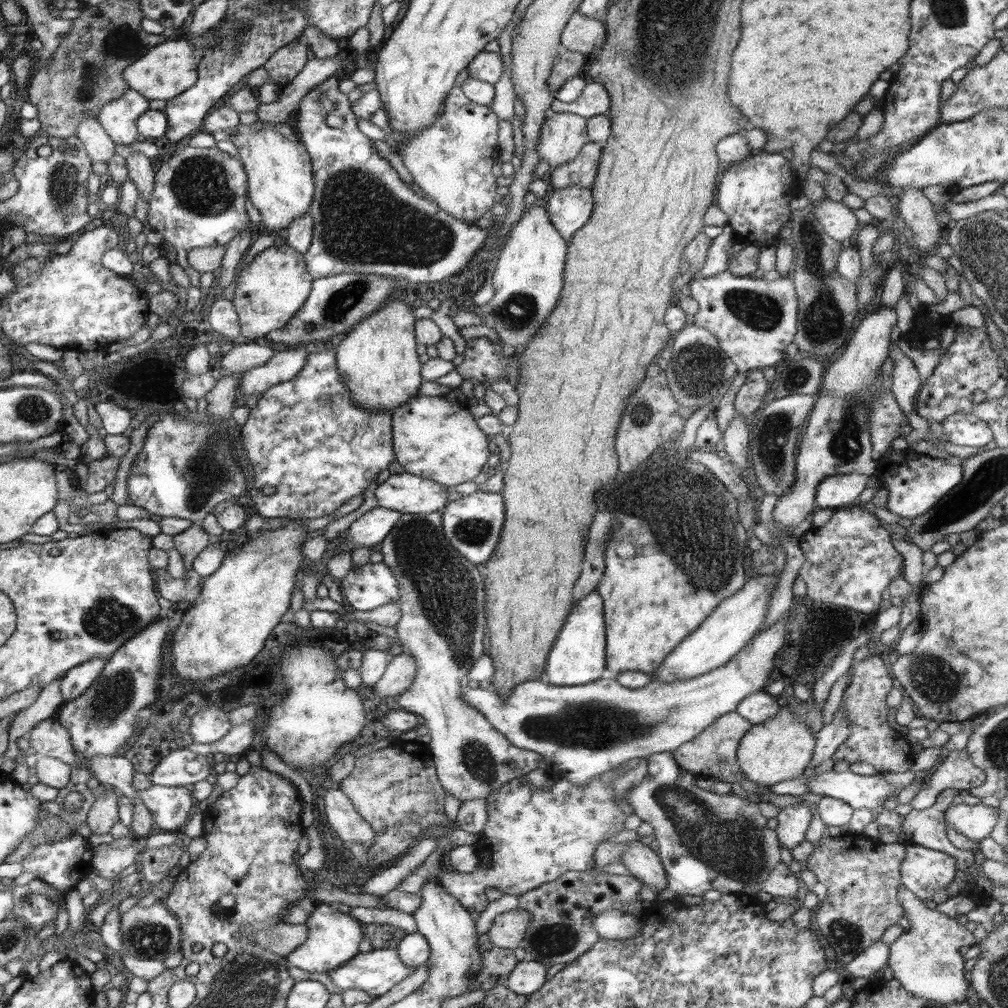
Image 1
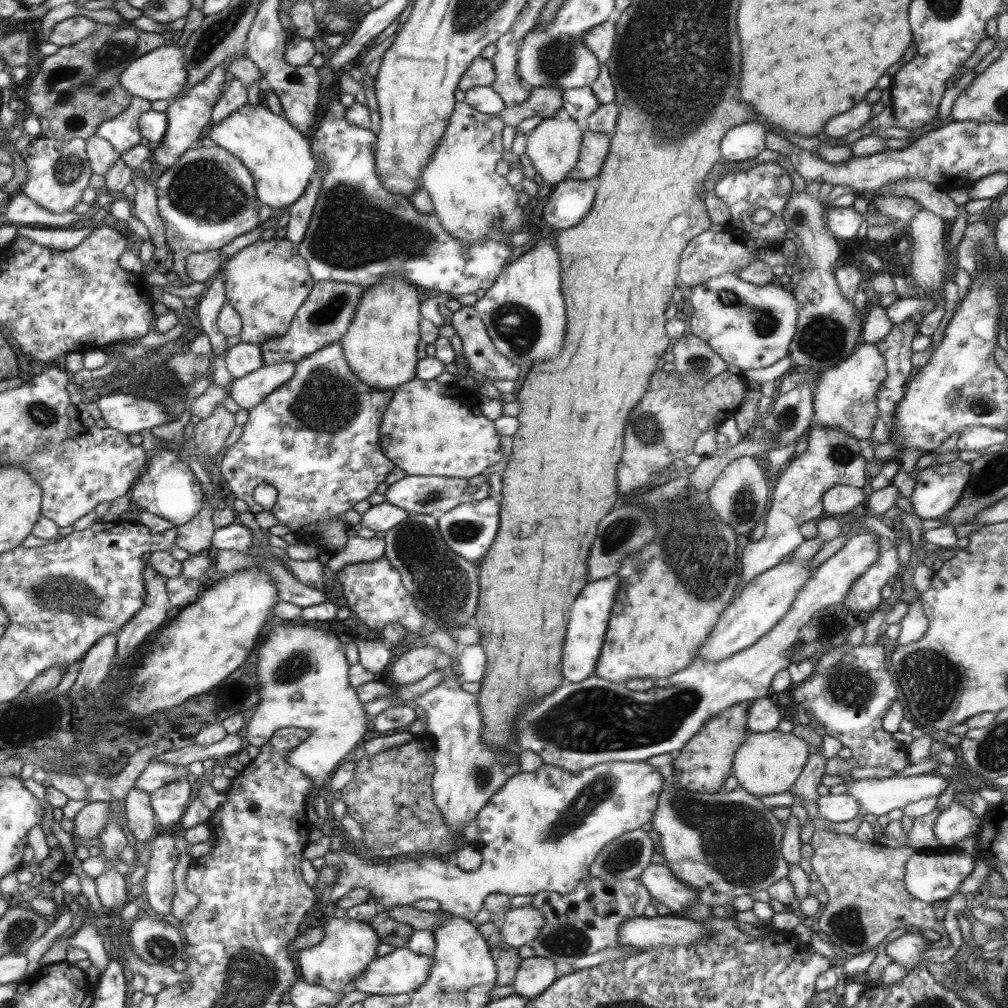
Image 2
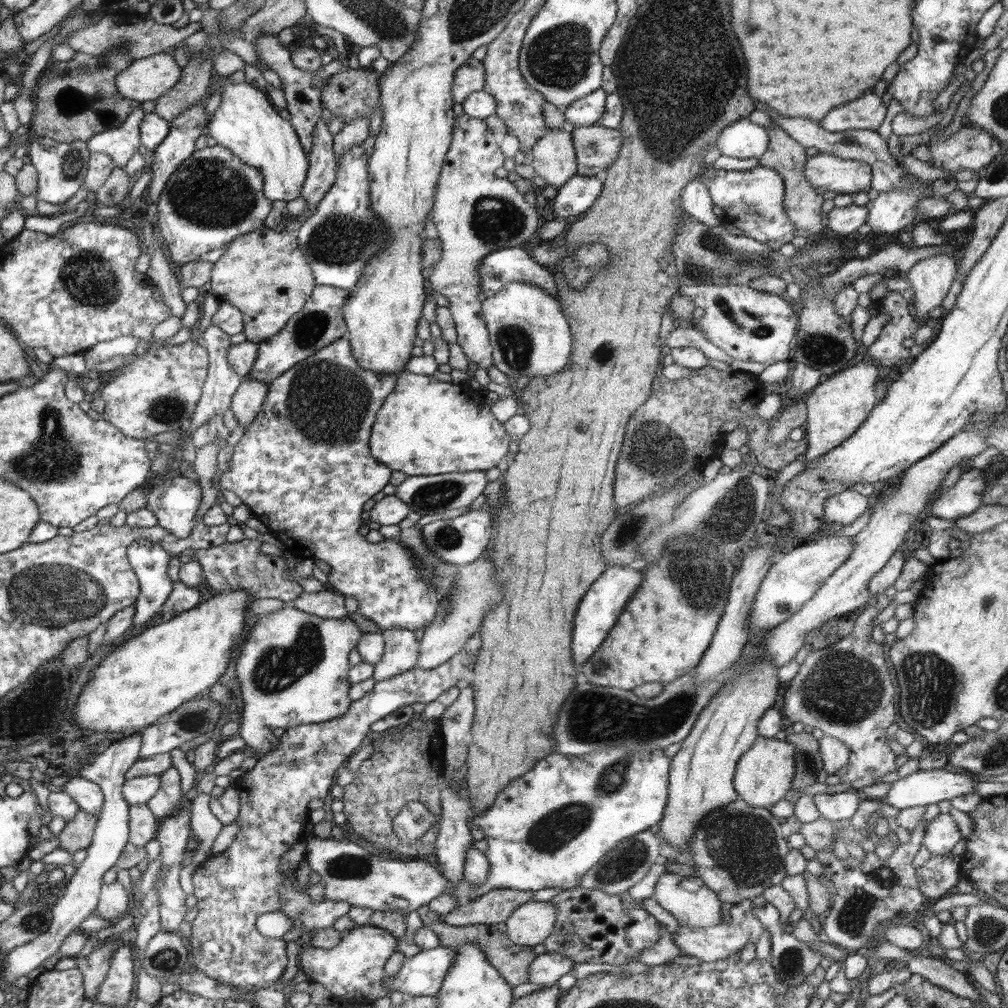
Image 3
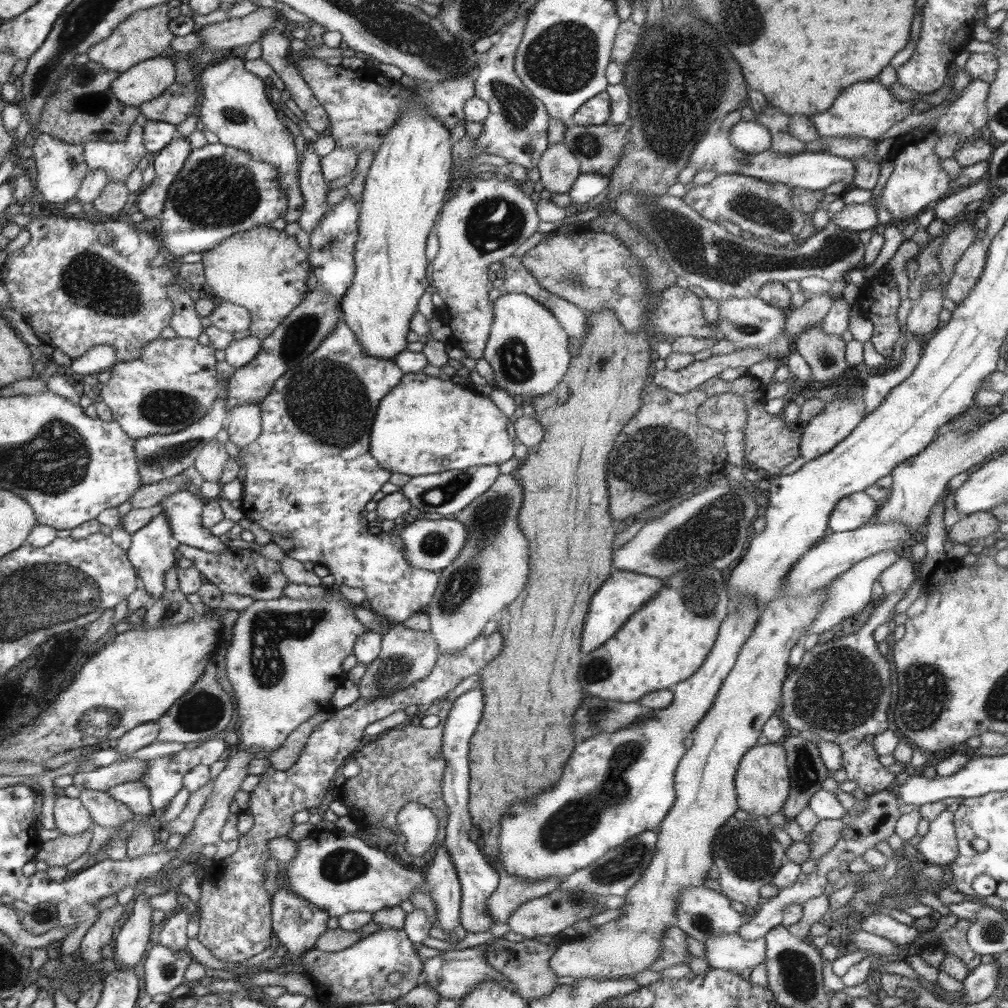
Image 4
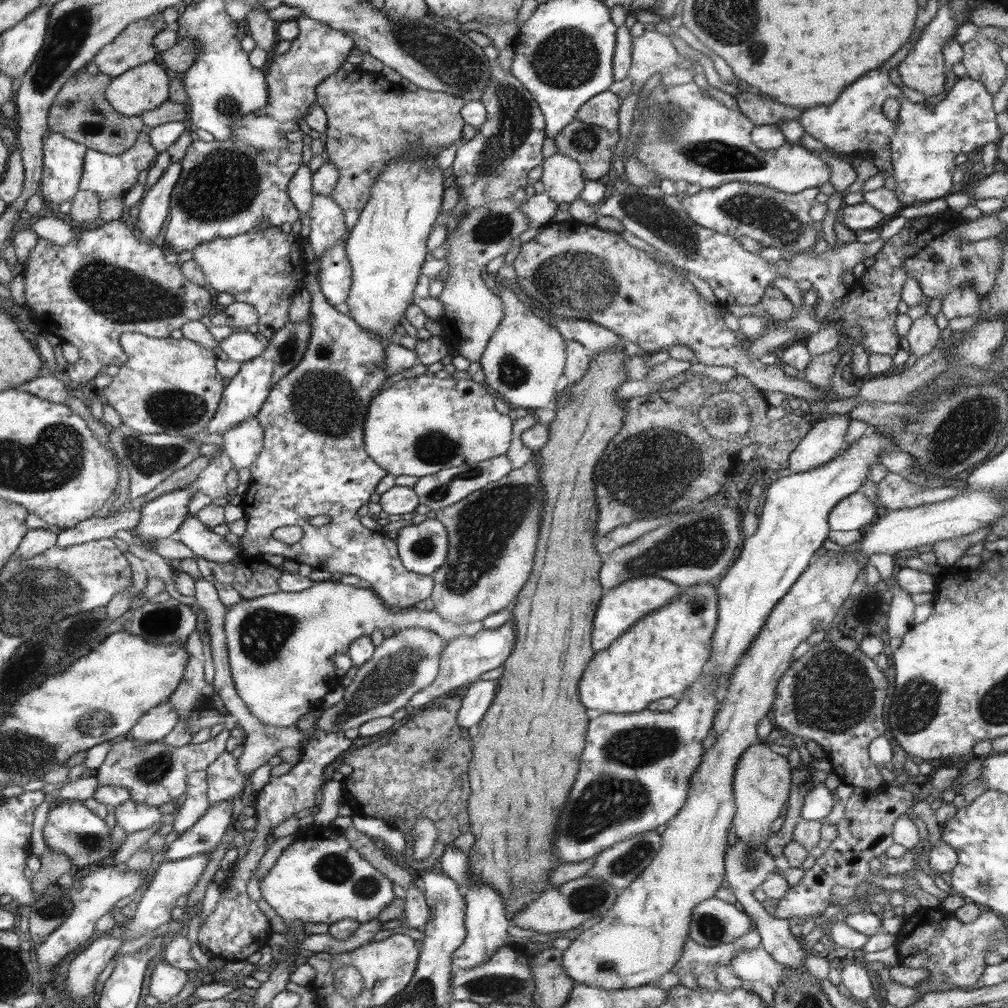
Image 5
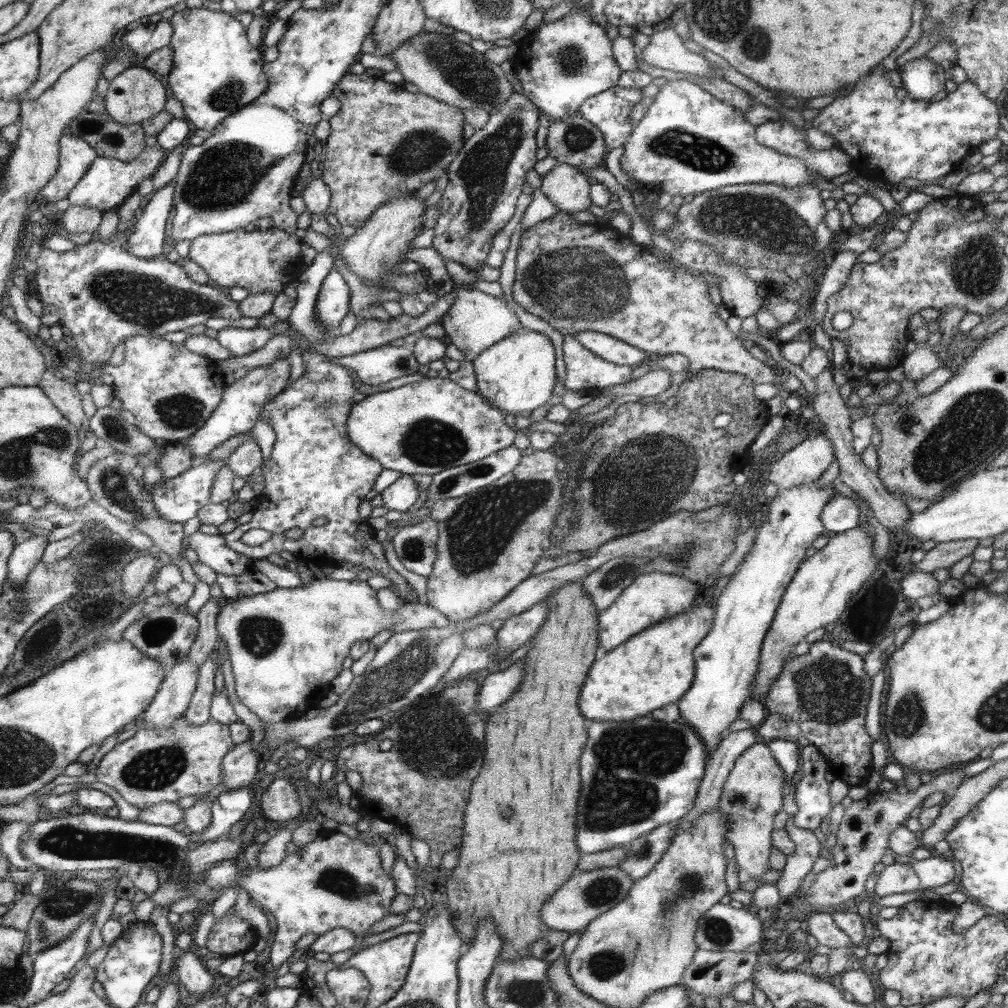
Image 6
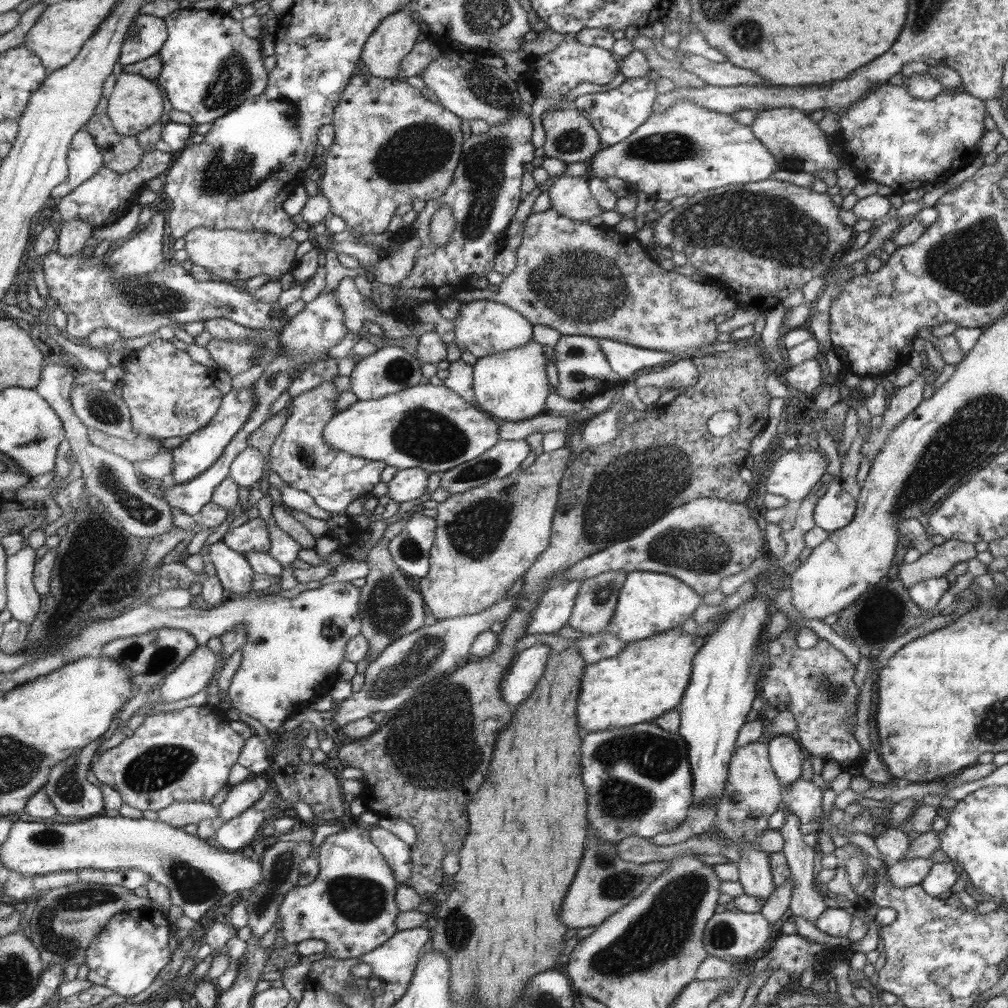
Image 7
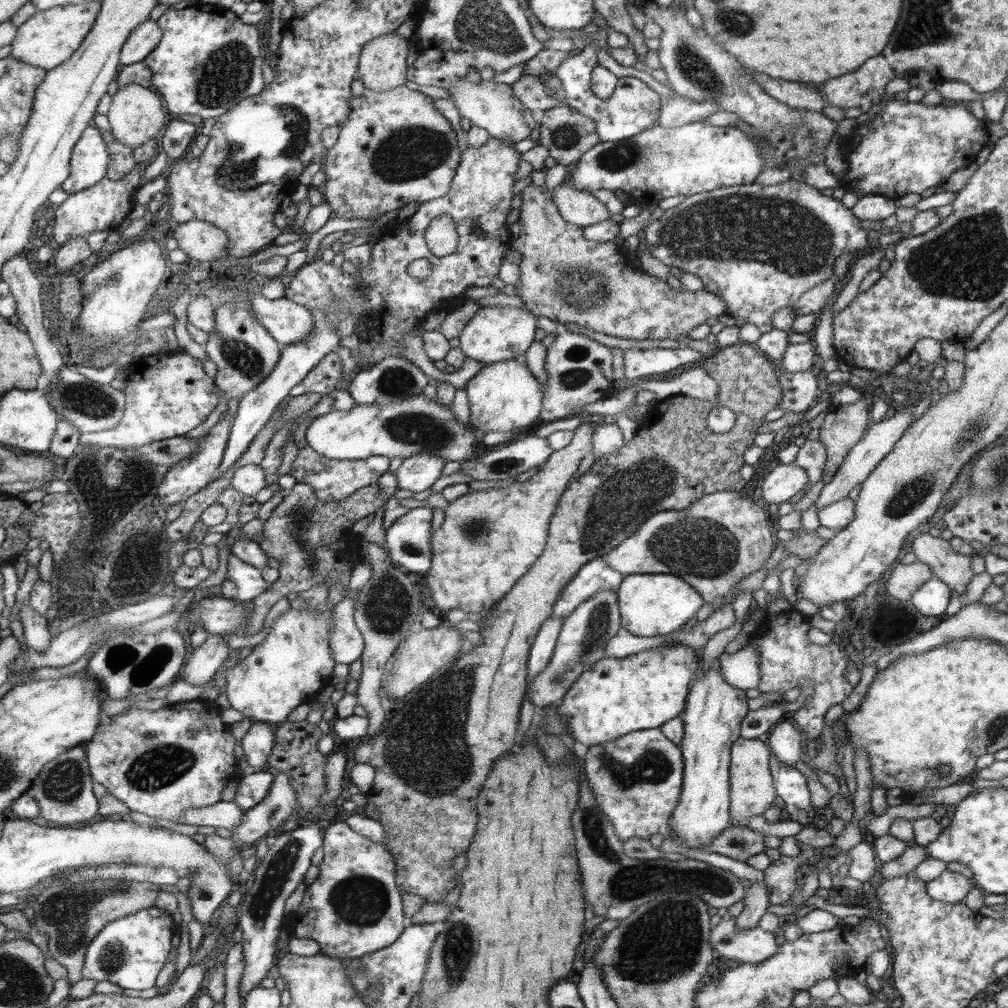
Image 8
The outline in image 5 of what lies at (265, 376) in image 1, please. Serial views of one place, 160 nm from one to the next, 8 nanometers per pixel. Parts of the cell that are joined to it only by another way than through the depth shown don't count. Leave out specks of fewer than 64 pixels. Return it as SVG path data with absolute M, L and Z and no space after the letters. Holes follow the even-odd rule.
M257 417L240 423L222 435L223 452L232 460L234 469L250 469L262 451L264 430Z

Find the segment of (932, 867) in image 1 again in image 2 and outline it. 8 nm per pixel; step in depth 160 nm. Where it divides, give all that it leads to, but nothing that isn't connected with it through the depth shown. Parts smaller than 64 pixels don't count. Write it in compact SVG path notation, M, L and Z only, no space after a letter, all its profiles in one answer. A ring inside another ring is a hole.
M924 848L915 849L906 865L904 884L908 893L921 902L933 904L949 899L960 887L962 881L972 874L975 857L963 849Z

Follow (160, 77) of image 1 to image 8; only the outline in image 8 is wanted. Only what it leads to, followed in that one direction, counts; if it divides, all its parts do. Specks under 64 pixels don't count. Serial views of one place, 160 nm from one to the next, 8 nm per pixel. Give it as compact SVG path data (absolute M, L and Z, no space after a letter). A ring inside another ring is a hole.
M134 83L128 87L118 88L112 96L111 107L107 114L115 139L132 148L138 148L147 140L156 138L166 124L166 116L168 114L162 108L162 100L158 93L154 94L152 90Z

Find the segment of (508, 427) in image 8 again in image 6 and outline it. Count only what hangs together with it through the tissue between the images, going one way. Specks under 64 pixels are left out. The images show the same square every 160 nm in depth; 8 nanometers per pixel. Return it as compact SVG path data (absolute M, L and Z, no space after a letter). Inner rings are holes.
M521 328L473 360L476 391L504 413L516 416L532 412L546 404L554 392L557 379L554 360L554 346L543 333Z

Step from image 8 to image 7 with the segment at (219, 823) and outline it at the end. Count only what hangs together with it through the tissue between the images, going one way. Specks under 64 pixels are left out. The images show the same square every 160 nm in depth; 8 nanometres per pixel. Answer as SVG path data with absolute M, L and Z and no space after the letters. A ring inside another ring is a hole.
M175 802L157 813L158 821L180 828L186 824L198 824L207 818L216 820L220 816L218 807L203 802Z

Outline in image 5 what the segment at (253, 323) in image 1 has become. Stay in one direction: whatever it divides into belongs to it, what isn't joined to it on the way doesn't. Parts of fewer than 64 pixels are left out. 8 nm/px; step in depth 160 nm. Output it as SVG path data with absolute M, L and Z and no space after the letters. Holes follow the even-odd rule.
M270 225L266 230L255 228L246 234L217 238L196 246L192 250L193 259L212 288L218 292L228 292L236 301L254 306L259 316L258 333L270 339L287 324L290 302L302 288L300 264L306 264L306 260L300 250L300 237L300 234L283 232L278 226Z

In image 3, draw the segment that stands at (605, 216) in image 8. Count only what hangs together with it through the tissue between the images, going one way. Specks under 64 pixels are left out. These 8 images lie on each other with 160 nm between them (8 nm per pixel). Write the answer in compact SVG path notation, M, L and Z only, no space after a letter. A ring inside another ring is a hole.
M569 128L549 130L533 146L527 161L545 184L560 188L578 174L574 139Z

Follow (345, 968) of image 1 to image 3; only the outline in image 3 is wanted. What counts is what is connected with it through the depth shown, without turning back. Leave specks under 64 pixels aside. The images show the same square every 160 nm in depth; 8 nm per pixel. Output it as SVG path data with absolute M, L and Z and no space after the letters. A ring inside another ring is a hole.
M436 947L420 951L412 958L403 958L401 970L391 978L384 978L384 986L405 996L436 996L444 977L452 968L457 952L449 947Z

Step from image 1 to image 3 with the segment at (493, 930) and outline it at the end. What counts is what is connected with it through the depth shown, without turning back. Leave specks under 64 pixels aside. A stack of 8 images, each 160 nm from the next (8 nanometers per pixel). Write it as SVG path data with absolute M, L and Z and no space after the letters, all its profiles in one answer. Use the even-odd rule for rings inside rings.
M526 902L506 921L506 936L516 945L535 947L555 930L558 908L552 902Z

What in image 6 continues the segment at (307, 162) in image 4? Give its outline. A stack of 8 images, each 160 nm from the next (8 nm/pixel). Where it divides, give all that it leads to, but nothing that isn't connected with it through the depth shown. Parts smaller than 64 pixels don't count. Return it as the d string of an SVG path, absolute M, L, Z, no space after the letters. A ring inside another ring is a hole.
M327 210L322 216L330 221L330 228L333 230L333 234L328 236L331 246L318 252L311 264L299 274L297 301L287 320L309 340L309 347L302 351L306 371L288 389L277 394L260 414L259 419L270 423L276 432L276 442L270 459L259 468L265 478L262 483L264 492L252 507L253 516L250 522L238 525L231 532L223 534L223 537L232 550L248 556L251 560L266 559L271 554L288 550L306 564L314 563L328 569L336 570L338 564L351 563L354 566L382 571L392 582L392 591L408 600L415 600L415 590L390 566L382 545L374 540L374 528L370 528L358 516L358 504L374 488L374 482L382 472L382 464L364 454L348 439L346 426L351 417L352 405L356 404L352 396L358 392L354 389L349 371L351 368L332 365L328 361L330 356L322 356L315 350L316 345L336 337L319 324L315 310L319 290L336 264L335 256L342 246L340 233L343 227L332 220ZM316 518L326 518L328 522L323 527L315 527L312 521ZM251 528L272 532L272 538L254 546L247 545L241 538ZM293 528L303 531L302 536L296 540L286 538L285 535L287 530Z

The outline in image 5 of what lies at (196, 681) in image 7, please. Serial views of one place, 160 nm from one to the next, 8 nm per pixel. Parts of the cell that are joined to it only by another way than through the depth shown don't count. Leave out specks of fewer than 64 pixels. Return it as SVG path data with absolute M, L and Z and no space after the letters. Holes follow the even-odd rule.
M170 701L164 702L144 713L128 737L144 742L162 741L171 730L174 730L178 721L179 714L172 708Z

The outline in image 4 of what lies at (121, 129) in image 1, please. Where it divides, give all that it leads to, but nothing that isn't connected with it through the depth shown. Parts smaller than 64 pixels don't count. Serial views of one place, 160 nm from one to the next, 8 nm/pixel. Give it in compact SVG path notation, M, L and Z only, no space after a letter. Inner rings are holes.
M135 123L124 142L94 140L83 144L87 167L90 170L101 168L108 182L124 182L136 164L146 156L144 128Z

